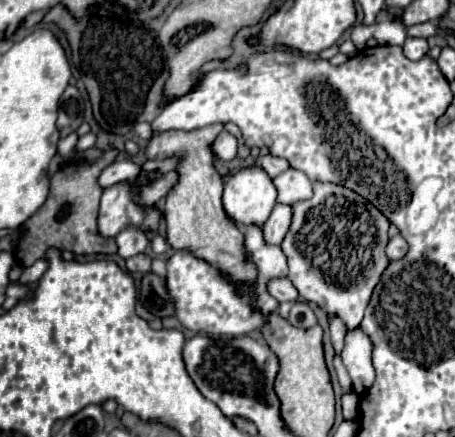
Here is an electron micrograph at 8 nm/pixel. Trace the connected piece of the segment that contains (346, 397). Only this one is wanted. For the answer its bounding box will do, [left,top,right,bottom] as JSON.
[341,391,358,419]

